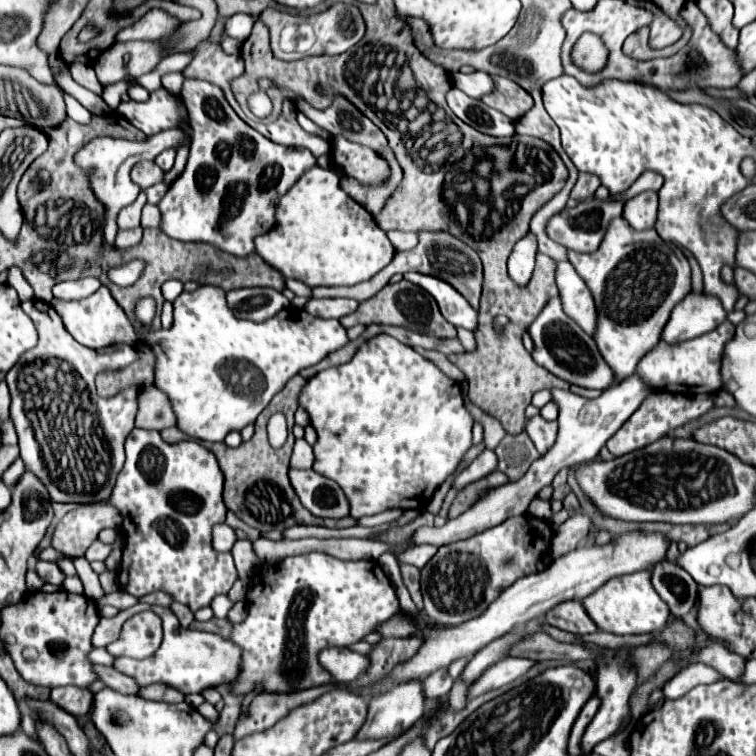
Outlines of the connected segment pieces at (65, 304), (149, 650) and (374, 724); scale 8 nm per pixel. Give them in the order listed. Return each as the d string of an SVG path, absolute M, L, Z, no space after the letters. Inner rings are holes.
M101 286L95 294L91 294L87 298L81 298L81 300L59 300L59 298L53 298L51 306L61 316L67 332L79 344L83 344L87 348L105 348L105 346L113 346L113 342L127 342L127 344L135 344L137 342L129 318L125 316L121 306L117 306L113 296L109 294L109 288L105 288L105 286Z
M141 612L125 622L119 640L109 644L107 652L113 657L147 658L159 648L161 638L161 618L153 612Z
M421 682L417 686L397 686L389 694L381 694L369 702L367 720L357 732L357 740L391 740L403 734L417 718L425 714L425 698L421 698Z

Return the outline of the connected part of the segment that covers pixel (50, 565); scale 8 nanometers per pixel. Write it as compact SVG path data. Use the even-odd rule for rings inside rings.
M39 560L37 562L37 574L47 582L47 584L53 584L53 586L61 586L65 574L59 570L59 566L55 562L43 562Z

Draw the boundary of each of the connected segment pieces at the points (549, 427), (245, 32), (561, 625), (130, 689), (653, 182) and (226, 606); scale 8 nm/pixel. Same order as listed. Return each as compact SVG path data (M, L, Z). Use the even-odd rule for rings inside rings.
M535 416L535 418L531 418L527 422L527 428L525 430L527 430L529 438L533 440L535 448L541 454L545 454L547 450L553 448L553 442L557 440L557 430L559 428L557 428L557 422L547 422L541 416Z
M236 13L233 16L227 18L225 22L225 32L239 40L239 42L245 42L245 38L249 38L251 34L253 24L255 24L255 18L246 13Z
M563 602L545 614L547 624L571 634L595 634L599 632L597 624L589 618L581 602Z
M95 666L99 680L103 680L109 688L123 692L123 694L139 694L141 686L137 684L135 678L125 676L121 672L115 672L115 668L105 668L105 666Z
M647 170L647 172L643 172L643 174L631 184L631 188L625 192L625 198L637 196L637 194L641 194L643 190L653 190L653 192L657 192L661 186L663 186L663 176L657 174L657 172L653 172L653 170Z
M217 596L217 598L213 598L211 608L213 608L213 612L215 612L215 618L227 618L229 610L233 608L233 604L235 604L235 602L233 602L229 596Z

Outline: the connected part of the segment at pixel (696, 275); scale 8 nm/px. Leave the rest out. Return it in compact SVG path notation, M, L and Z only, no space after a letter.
M694 257L688 258L691 266L692 292L701 293L703 291L703 275L699 263Z

